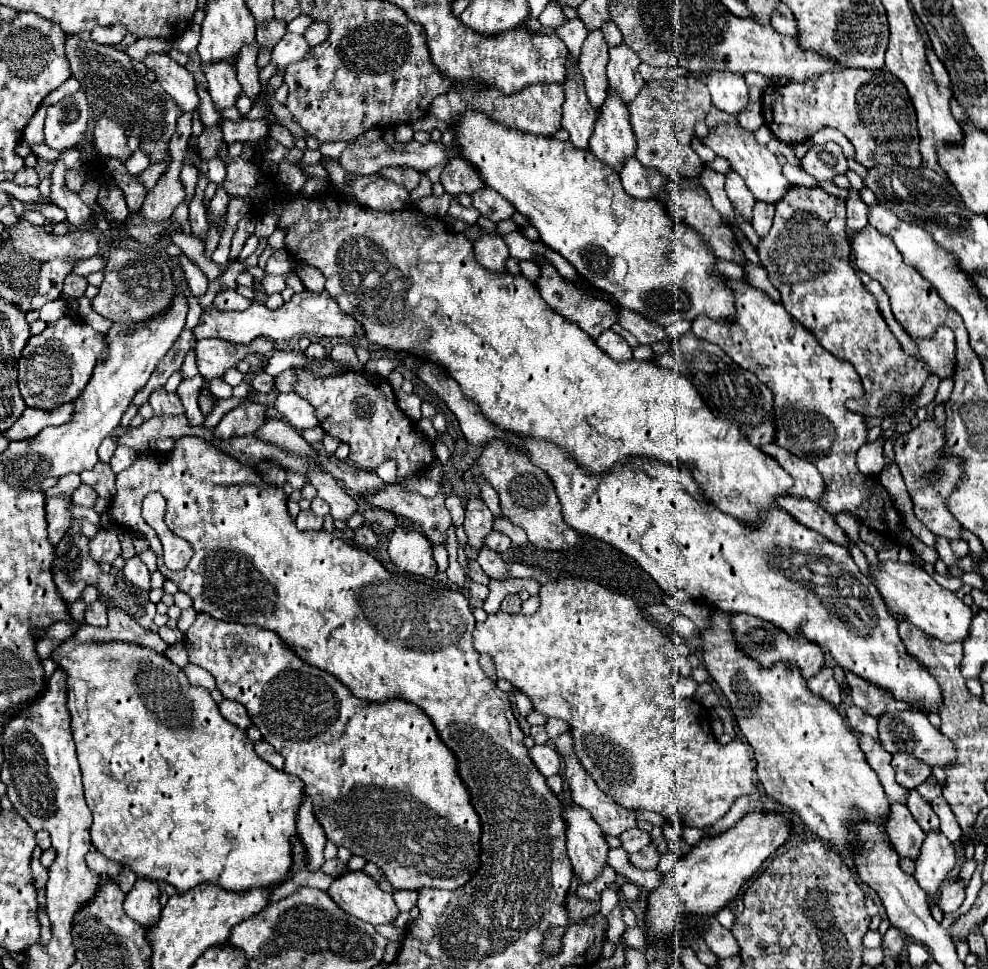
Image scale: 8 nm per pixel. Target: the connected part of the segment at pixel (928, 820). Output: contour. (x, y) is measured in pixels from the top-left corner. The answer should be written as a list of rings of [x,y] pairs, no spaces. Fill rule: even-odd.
[[[910,791],[908,793],[908,809],[910,809],[912,817],[916,819],[916,823],[924,829],[924,833],[938,831],[940,829],[940,823],[936,819],[930,803],[926,803],[916,791]]]

